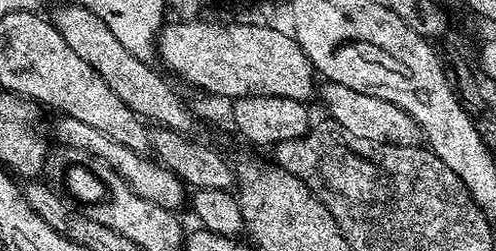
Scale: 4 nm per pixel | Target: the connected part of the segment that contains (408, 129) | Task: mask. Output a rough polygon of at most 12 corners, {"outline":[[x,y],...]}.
{"outline":[[328,82],[327,115],[352,140],[417,147],[416,120],[396,104]]}

